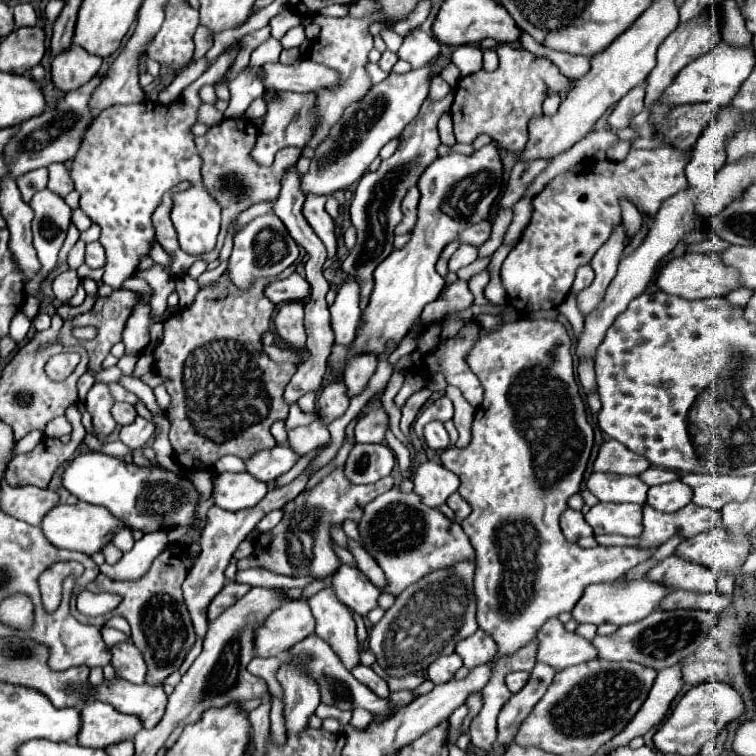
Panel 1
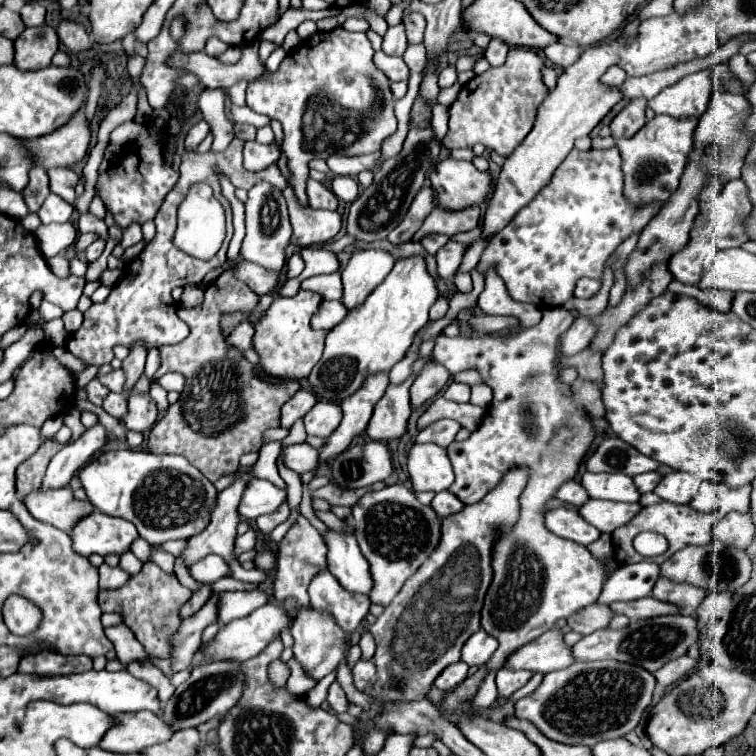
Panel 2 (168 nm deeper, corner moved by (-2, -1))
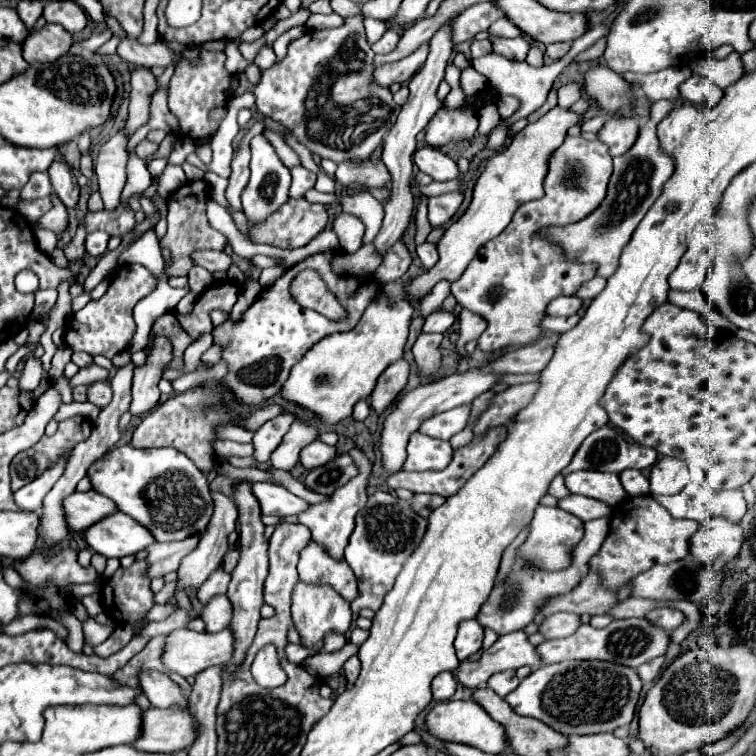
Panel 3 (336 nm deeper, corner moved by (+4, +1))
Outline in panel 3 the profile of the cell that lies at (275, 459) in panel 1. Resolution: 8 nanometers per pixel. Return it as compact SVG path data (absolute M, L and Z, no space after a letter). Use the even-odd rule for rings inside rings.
M316 439L310 445L306 445L306 449L300 451L300 465L310 471L310 469L316 469L316 467L328 463L334 455L336 455L336 447L330 447Z

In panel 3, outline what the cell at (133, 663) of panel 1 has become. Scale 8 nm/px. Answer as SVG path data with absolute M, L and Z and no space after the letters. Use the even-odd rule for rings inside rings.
M148 671L148 673L140 673L140 687L144 691L144 695L150 699L152 707L170 707L174 703L178 703L180 707L186 707L186 699L180 693L180 687L170 681L166 675L162 675L160 671Z

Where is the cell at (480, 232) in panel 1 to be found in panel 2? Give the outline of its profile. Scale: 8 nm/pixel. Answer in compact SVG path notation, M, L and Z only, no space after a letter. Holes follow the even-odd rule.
M436 207L424 221L424 225L420 227L416 241L420 241L422 235L426 233L444 233L448 237L452 237L454 233L460 231L470 231L474 227L478 227L480 221L480 209L474 207L466 207L466 209L444 209L444 207Z

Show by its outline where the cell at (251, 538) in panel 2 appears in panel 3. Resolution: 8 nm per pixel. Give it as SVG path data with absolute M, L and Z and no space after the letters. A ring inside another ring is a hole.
M220 565L220 569L216 569L216 571L204 581L204 585L198 589L198 595L196 595L196 597L200 597L200 601L206 605L210 597L220 595L220 593L226 593L228 583L230 583L230 575L224 573L224 567Z

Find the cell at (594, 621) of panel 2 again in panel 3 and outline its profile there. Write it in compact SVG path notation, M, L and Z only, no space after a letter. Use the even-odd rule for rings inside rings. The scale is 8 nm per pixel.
M554 613L540 625L540 633L546 635L548 639L560 639L576 633L580 625L582 619L576 613Z

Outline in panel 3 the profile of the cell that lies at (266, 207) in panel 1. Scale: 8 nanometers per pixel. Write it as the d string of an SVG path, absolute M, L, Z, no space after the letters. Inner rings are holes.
M286 201L266 223L254 225L250 235L254 243L272 243L282 249L308 245L328 227L328 211L320 203Z

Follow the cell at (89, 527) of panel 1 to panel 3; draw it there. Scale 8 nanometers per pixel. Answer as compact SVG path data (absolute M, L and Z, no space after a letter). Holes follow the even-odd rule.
M114 511L84 529L84 539L96 553L118 559L134 555L154 543L154 537L148 529L120 511Z

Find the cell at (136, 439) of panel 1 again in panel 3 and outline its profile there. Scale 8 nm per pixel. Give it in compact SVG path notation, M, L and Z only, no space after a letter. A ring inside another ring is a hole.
M158 337L154 341L152 353L146 359L146 365L134 369L132 403L130 403L130 413L132 415L142 415L158 403L158 399L160 399L158 381L160 381L164 363L168 363L170 359L172 359L170 341L164 339L164 337Z

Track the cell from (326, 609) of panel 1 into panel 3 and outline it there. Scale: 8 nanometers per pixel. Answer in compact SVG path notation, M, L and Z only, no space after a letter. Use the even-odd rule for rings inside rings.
M314 541L300 553L298 573L300 581L304 583L332 585L332 589L336 589L336 593L340 593L348 603L352 603L360 595L356 577L346 561L334 561L332 557L328 557L324 547Z

